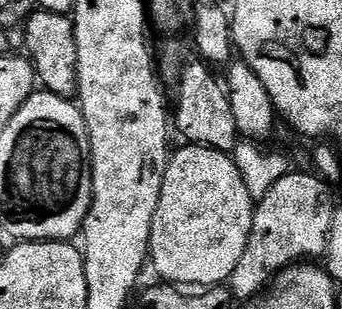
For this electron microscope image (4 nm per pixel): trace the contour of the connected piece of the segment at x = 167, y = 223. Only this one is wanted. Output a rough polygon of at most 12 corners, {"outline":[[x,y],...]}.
{"outline":[[233,155],[167,159],[149,263],[222,286],[256,201]]}

